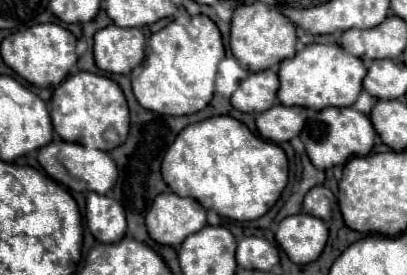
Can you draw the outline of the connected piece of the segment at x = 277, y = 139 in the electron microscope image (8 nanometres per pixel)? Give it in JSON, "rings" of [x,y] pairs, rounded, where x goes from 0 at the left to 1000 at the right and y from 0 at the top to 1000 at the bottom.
{"rings":[[[673,382],[629,433],[629,462],[639,491],[673,520],[698,520],[737,491],[752,440],[752,396],[737,389],[698,389]]]}

